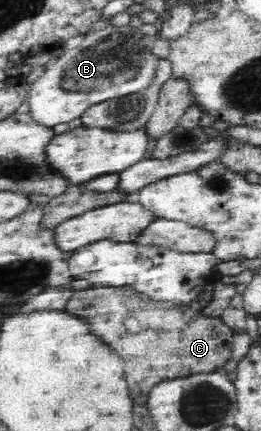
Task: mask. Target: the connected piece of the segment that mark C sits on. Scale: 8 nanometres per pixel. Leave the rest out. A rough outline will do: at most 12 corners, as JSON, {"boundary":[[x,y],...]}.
{"boundary":[[130,287],[73,291],[64,311],[126,363],[134,401],[218,372],[232,329]]}

